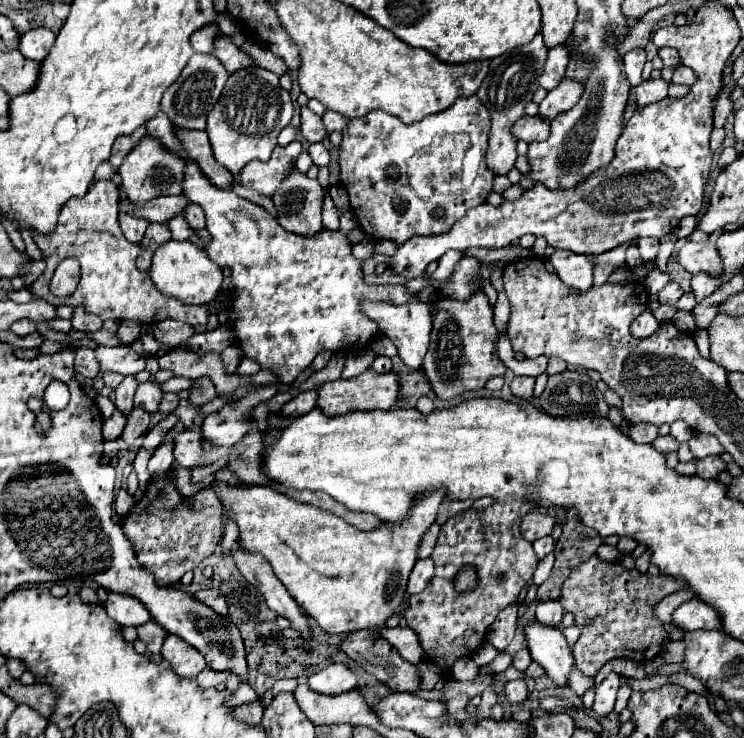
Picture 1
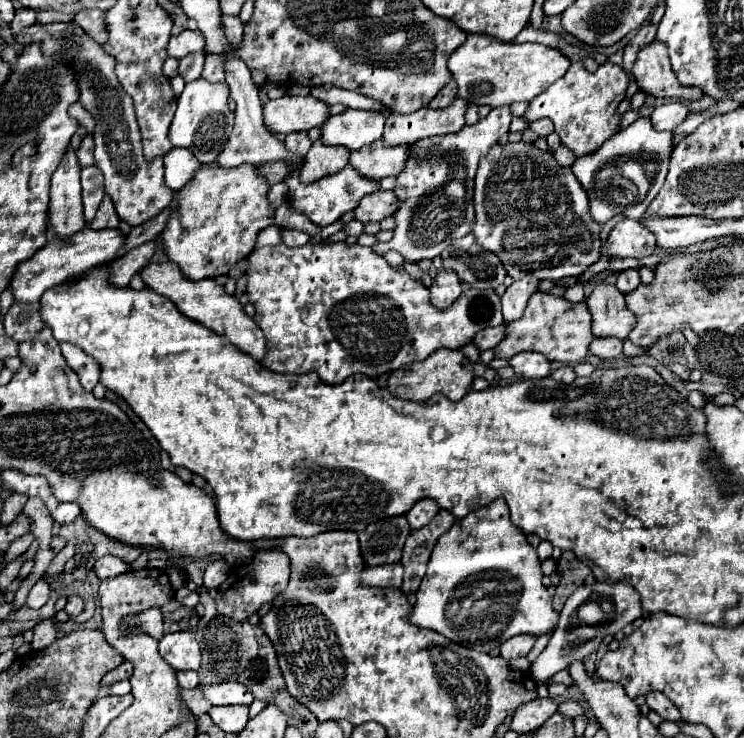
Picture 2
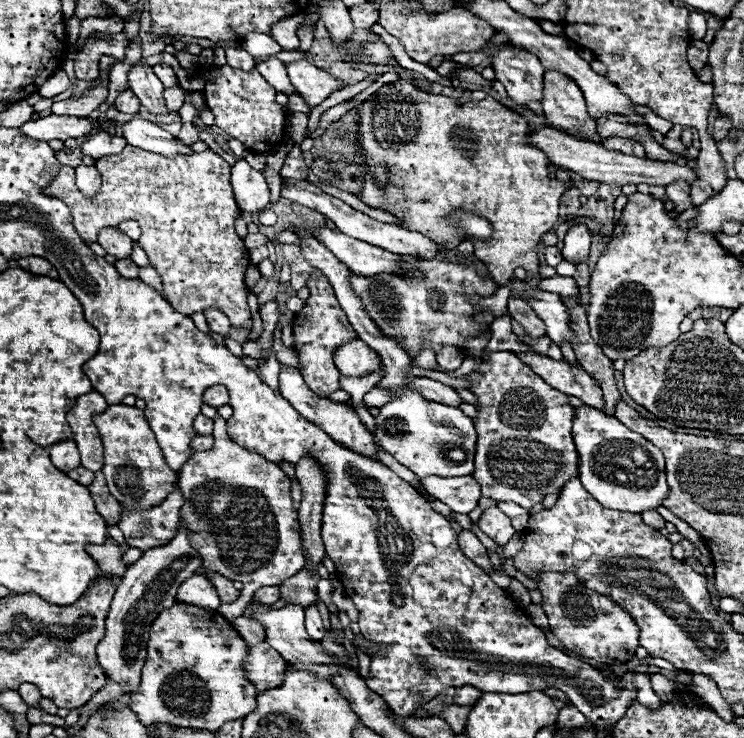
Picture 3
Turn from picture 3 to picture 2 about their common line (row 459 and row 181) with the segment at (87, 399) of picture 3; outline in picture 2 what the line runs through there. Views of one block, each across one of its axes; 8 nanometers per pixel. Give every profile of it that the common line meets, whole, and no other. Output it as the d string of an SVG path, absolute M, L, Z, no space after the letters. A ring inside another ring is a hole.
M84 166L82 168L82 204L84 204L84 218L92 222L96 210L104 198L104 178L98 166Z

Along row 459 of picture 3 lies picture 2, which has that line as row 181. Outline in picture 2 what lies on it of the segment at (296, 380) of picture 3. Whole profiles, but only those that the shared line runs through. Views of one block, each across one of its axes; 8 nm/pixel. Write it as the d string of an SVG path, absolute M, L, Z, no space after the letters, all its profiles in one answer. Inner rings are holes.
M380 140L350 154L350 166L358 174L374 182L386 176L396 176L402 170L404 160L406 160L406 146L386 146Z

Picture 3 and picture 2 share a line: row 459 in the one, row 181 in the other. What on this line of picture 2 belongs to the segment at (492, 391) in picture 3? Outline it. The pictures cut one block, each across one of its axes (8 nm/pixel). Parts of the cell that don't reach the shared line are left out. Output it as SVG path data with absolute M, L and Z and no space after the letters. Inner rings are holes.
M508 142L504 146L494 146L486 158L482 158L476 172L474 188L476 222L474 236L480 248L498 254L506 272L512 280L524 278L528 272L542 280L560 280L566 276L580 276L590 264L594 264L600 248L600 226L590 218L588 198L582 184L574 178L570 168L556 162L552 152L542 152L528 142Z

